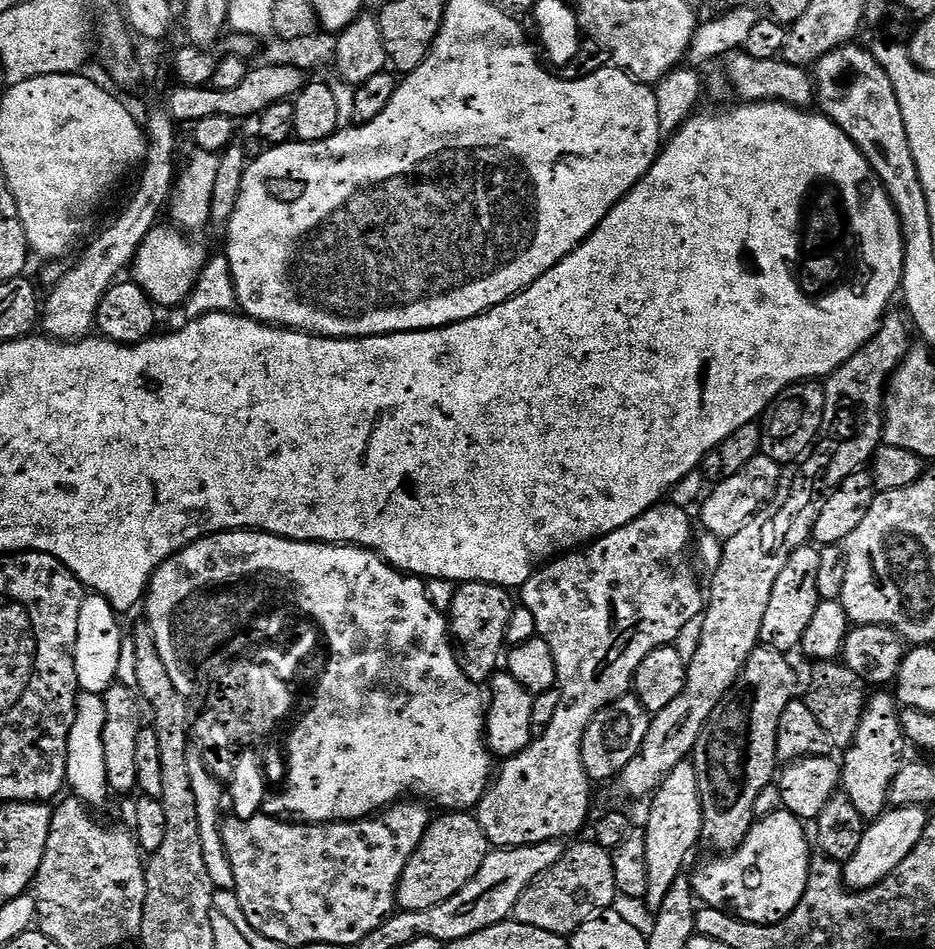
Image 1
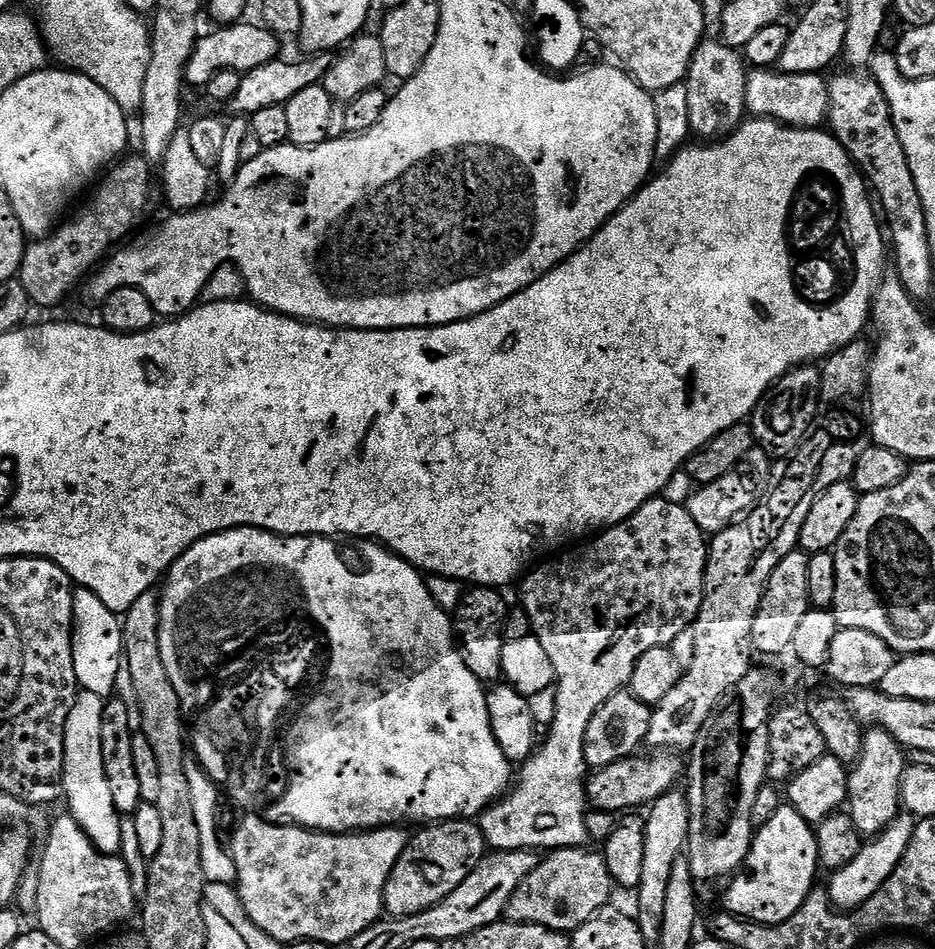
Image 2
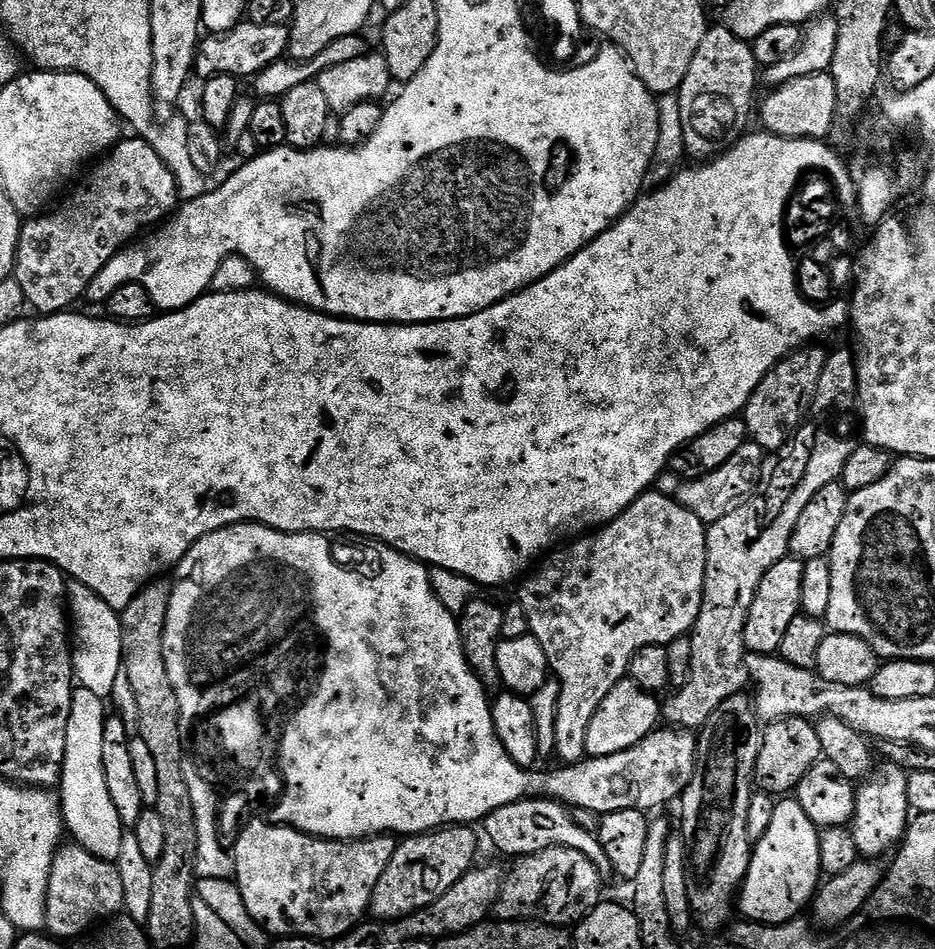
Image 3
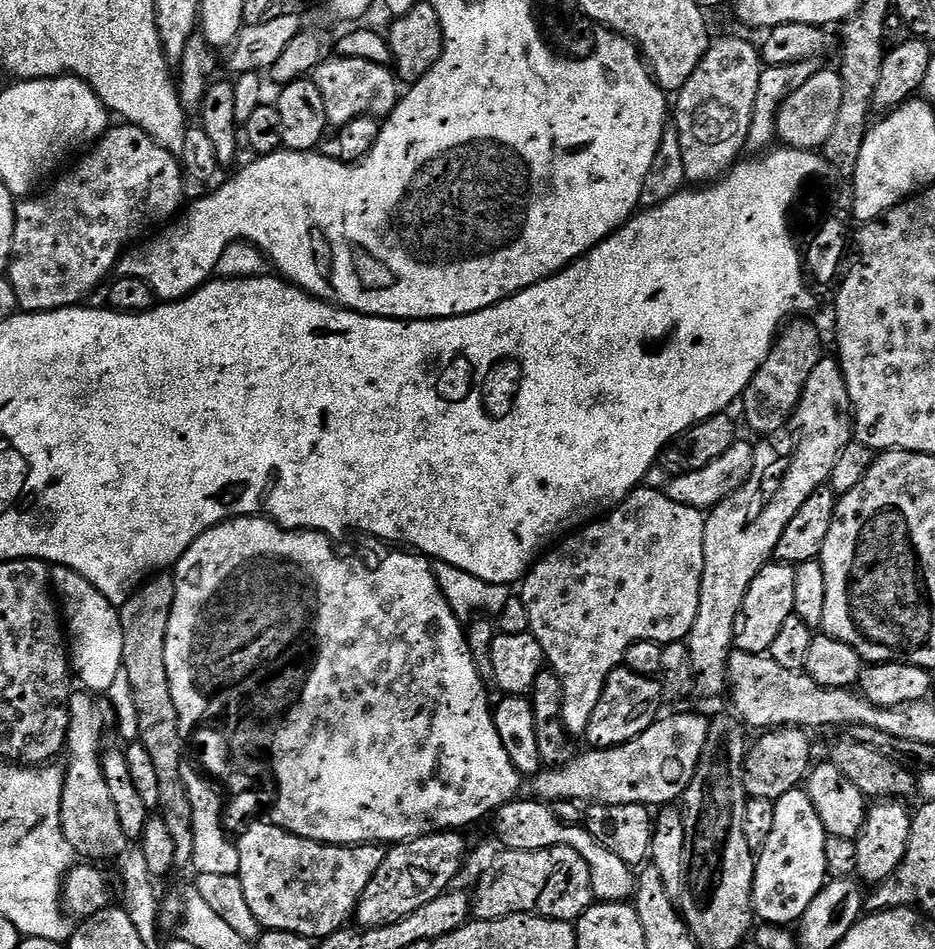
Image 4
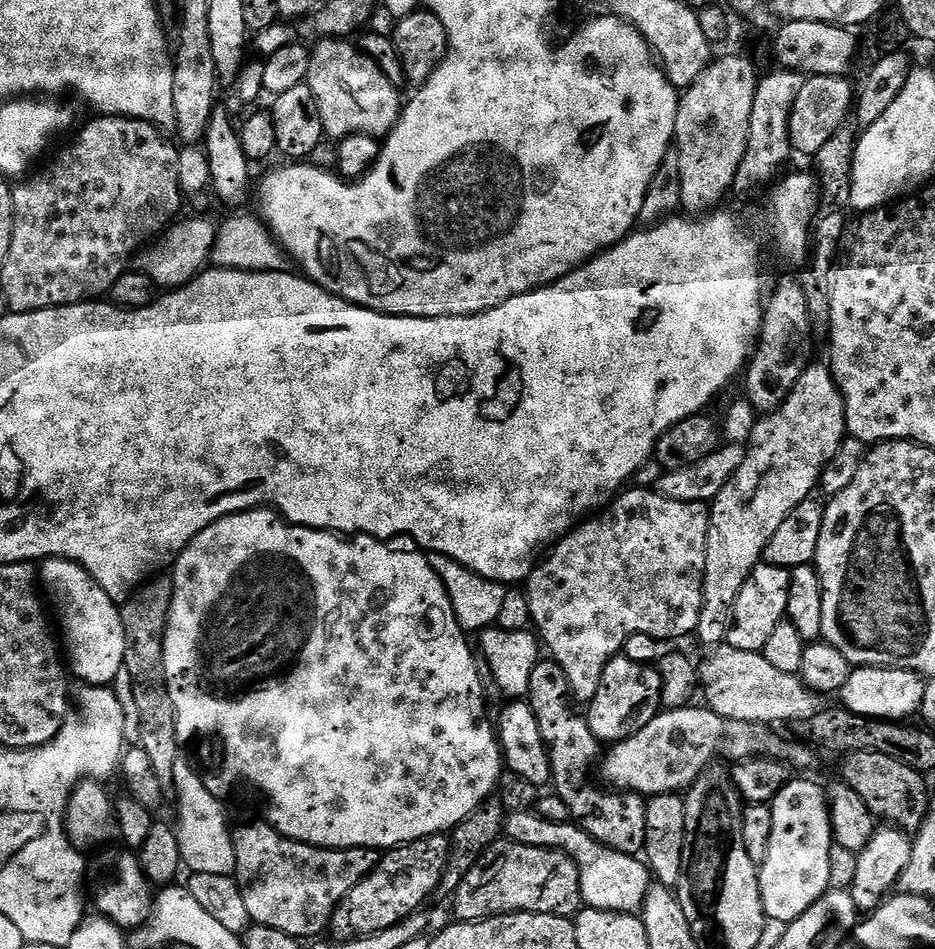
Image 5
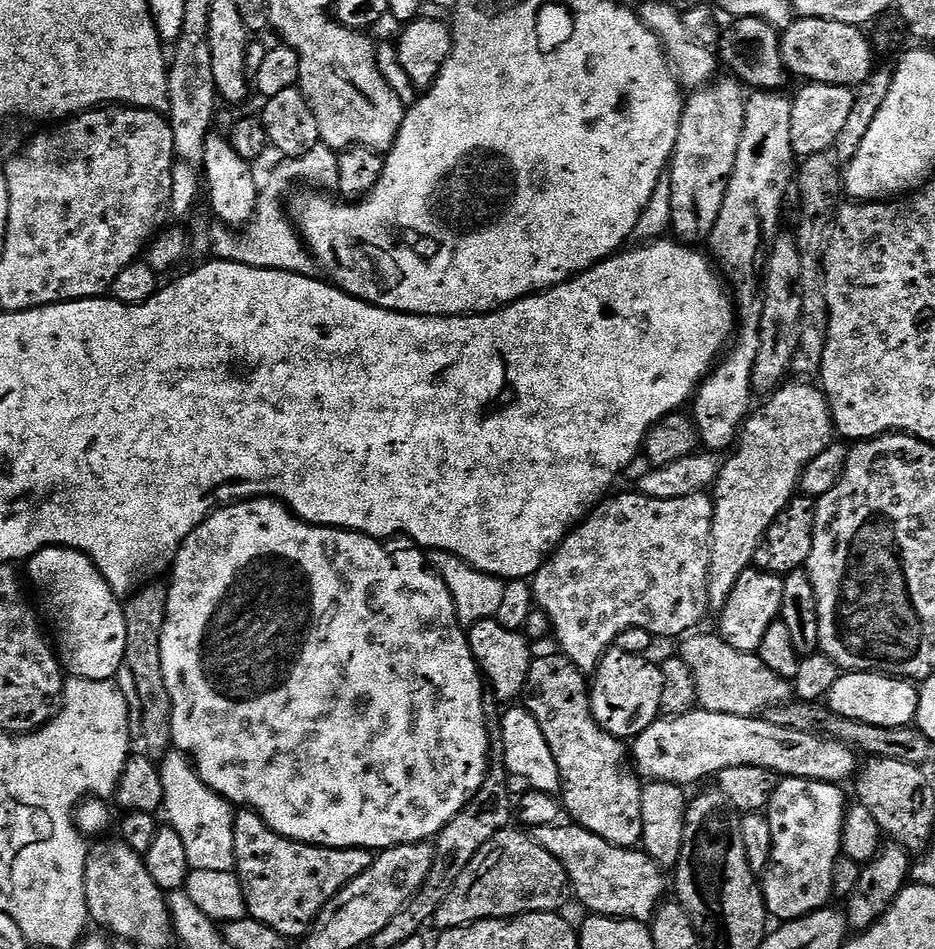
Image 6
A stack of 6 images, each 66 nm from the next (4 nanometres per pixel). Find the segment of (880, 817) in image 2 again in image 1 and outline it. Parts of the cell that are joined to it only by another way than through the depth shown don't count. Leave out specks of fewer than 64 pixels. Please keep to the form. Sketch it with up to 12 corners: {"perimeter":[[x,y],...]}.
{"perimeter":[[867,697],[840,787],[868,822],[906,760],[898,701]]}

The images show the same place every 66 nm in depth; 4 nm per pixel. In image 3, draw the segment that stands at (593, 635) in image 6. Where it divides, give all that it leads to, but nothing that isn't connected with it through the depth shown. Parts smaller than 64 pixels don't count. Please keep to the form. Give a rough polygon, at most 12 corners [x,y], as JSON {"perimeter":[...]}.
{"perimeter":[[649,490],[518,603],[560,684],[555,755],[636,651],[691,633],[707,533]]}

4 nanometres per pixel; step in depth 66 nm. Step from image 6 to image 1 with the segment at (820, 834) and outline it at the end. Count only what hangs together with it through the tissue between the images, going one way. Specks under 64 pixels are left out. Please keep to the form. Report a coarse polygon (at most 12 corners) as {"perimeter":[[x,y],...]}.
{"perimeter":[[783,810],[691,873],[701,905],[776,924],[806,890],[805,821]]}

